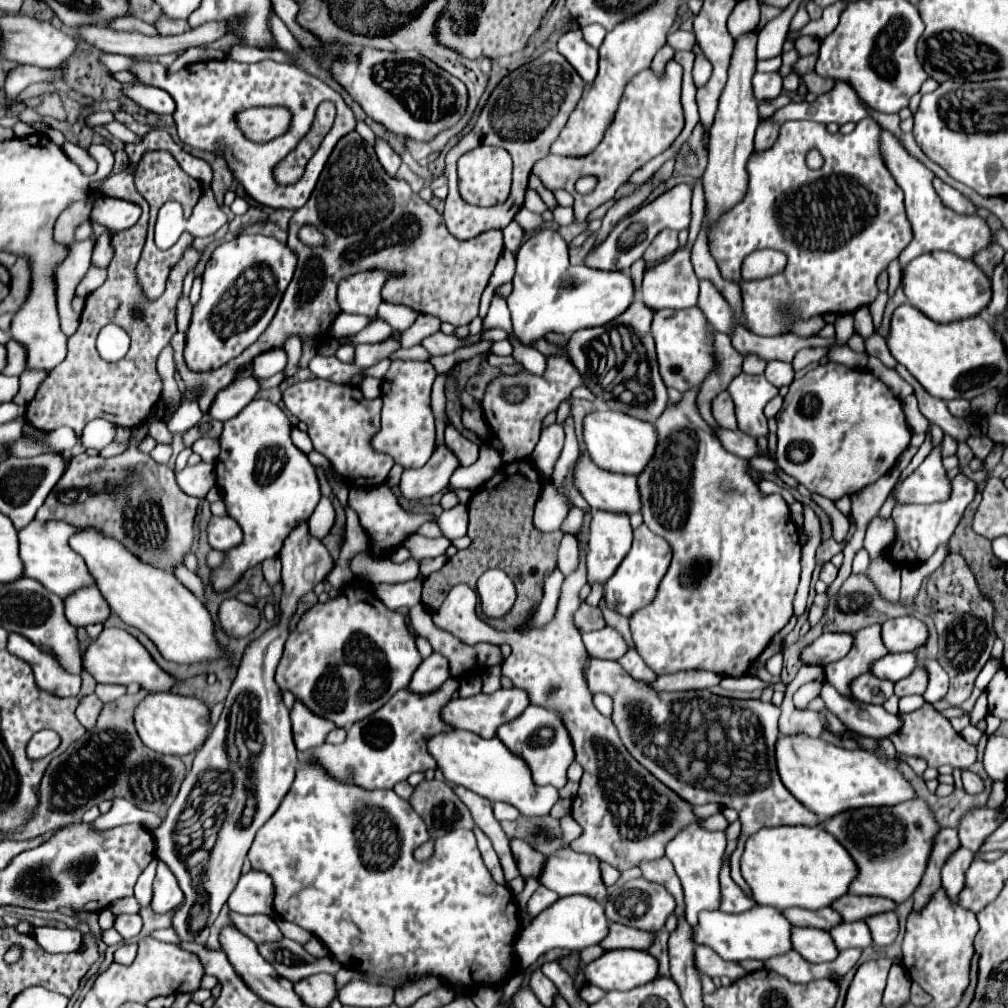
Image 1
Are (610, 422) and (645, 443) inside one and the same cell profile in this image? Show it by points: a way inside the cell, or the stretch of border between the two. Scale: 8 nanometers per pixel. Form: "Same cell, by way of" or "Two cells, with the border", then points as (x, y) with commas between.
Same cell, by way of (627, 440)

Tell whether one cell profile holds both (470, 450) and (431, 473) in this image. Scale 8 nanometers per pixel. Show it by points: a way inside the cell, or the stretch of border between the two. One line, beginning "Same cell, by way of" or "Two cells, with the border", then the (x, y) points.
Two cells, with the border (445, 445), (449, 447), (449, 449), (455, 454), (455, 457), (458, 457), (460, 464)

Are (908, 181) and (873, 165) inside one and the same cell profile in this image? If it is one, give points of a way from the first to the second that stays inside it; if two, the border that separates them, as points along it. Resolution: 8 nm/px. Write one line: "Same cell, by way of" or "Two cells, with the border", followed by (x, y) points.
Two cells, with the border (880, 127), (878, 148), (887, 169), (892, 173), (897, 185), (903, 190), (906, 214), (913, 228), (913, 241), (899, 255), (899, 258)

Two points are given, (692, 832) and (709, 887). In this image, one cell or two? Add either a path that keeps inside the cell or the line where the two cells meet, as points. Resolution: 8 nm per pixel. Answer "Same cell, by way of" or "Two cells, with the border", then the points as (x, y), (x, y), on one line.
Same cell, by way of (696, 860)

